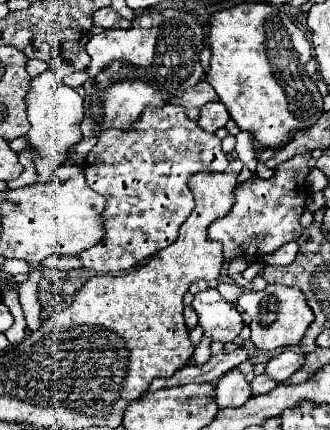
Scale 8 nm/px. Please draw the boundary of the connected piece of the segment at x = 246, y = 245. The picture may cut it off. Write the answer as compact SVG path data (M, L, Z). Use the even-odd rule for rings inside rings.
M295 155L293 159L289 161L283 161L279 163L279 167L275 167L275 175L269 177L269 179L261 179L261 177L251 177L247 179L245 183L237 185L235 187L235 203L229 211L229 215L217 219L211 223L209 227L209 239L213 241L219 241L223 245L223 263L231 263L235 259L243 259L247 265L253 265L253 263L259 263L263 261L265 255L277 251L283 243L287 241L297 241L299 235L301 235L301 225L299 225L299 217L305 209L305 199L307 199L307 189L305 189L305 177L309 173L309 163L311 155Z

